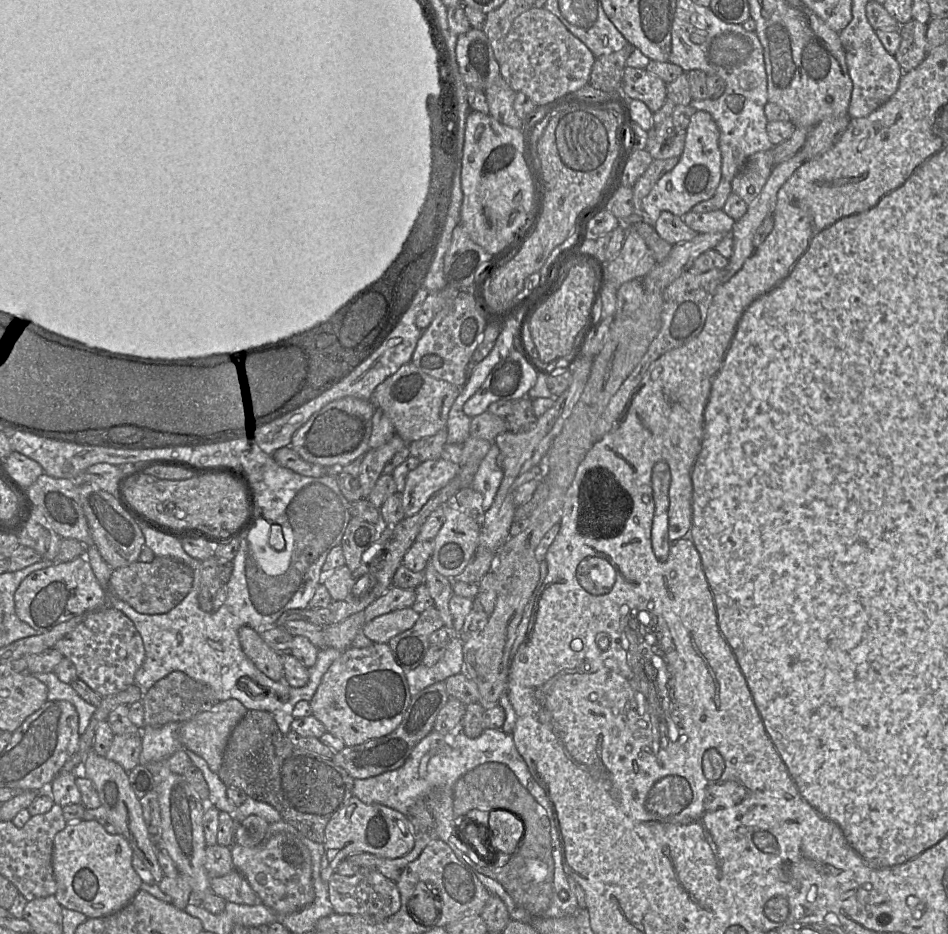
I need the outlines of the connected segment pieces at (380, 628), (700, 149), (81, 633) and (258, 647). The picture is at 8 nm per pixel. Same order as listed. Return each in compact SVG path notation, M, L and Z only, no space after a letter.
M412 608L398 609L366 622L362 627L364 634L374 643L387 643L394 636L412 628L419 613Z
M703 110L696 111L685 132L685 146L678 164L663 175L642 200L642 212L654 228L663 211L669 211L682 218L684 214L692 211L695 205L710 199L722 178L719 129L710 113Z
M109 606L88 613L54 648L74 664L78 678L102 697L133 685L135 673L145 659L142 638L132 621L121 611Z
M249 626L238 630L239 641L245 655L272 680L284 680L281 653L269 647L261 635Z

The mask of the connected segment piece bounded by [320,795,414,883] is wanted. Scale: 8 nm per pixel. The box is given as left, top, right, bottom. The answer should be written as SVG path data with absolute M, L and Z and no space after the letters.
M352 796L329 820L324 831L320 876L328 882L338 864L355 853L370 853L395 859L404 856L414 846L412 825L406 815L382 804L363 803Z

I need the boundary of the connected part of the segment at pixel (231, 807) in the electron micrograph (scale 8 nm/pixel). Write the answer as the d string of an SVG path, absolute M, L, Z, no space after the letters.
M186 750L186 753L190 757L192 763L202 771L209 786L209 798L207 804L215 806L219 811L227 812L232 815L237 807L228 798L228 787L220 779L218 773L213 772L209 768L207 762L193 751Z

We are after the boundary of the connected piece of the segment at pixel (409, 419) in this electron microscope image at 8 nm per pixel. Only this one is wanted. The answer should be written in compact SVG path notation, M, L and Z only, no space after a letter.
M408 363L379 384L370 401L391 420L395 433L405 442L411 443L430 437L446 428L449 411L459 395L461 387L438 380Z

